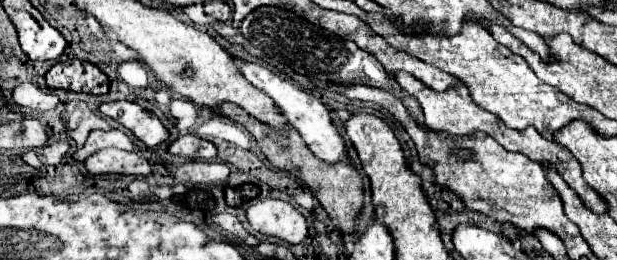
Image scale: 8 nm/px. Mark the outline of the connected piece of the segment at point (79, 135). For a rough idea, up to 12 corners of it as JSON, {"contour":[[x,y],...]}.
{"contour":[[85,101],[63,111],[65,133],[81,147],[95,129],[109,131]]}

